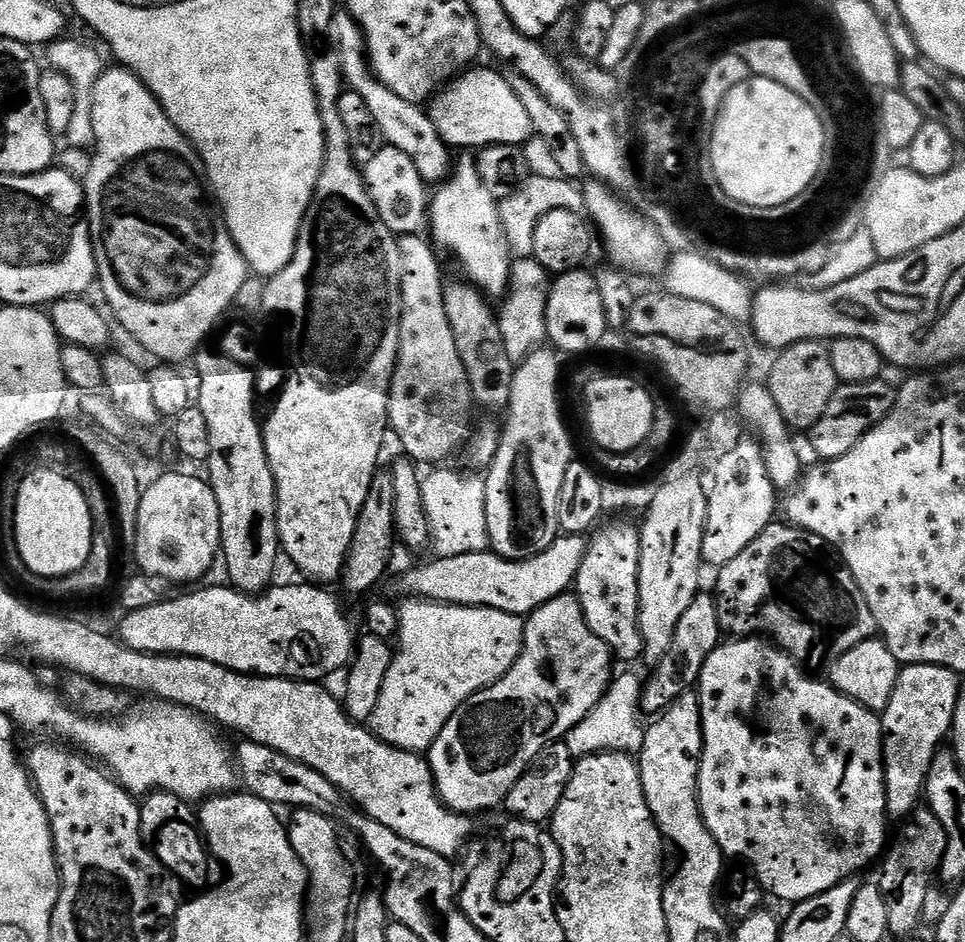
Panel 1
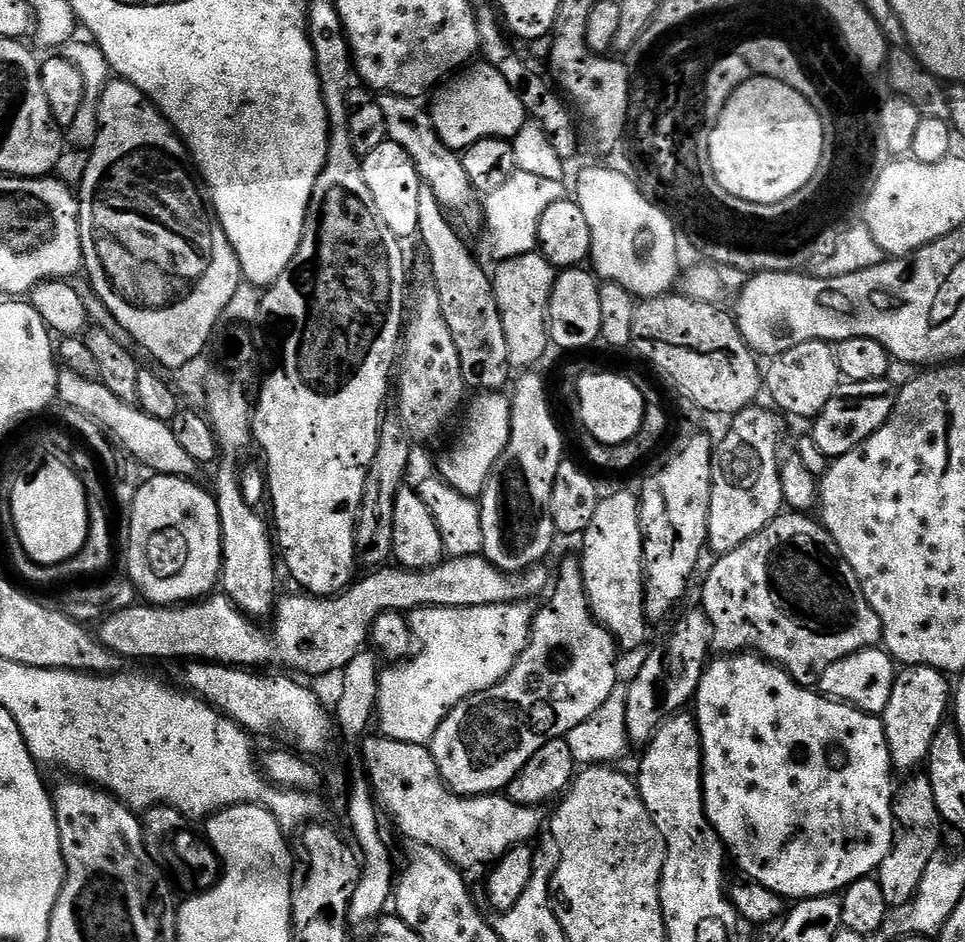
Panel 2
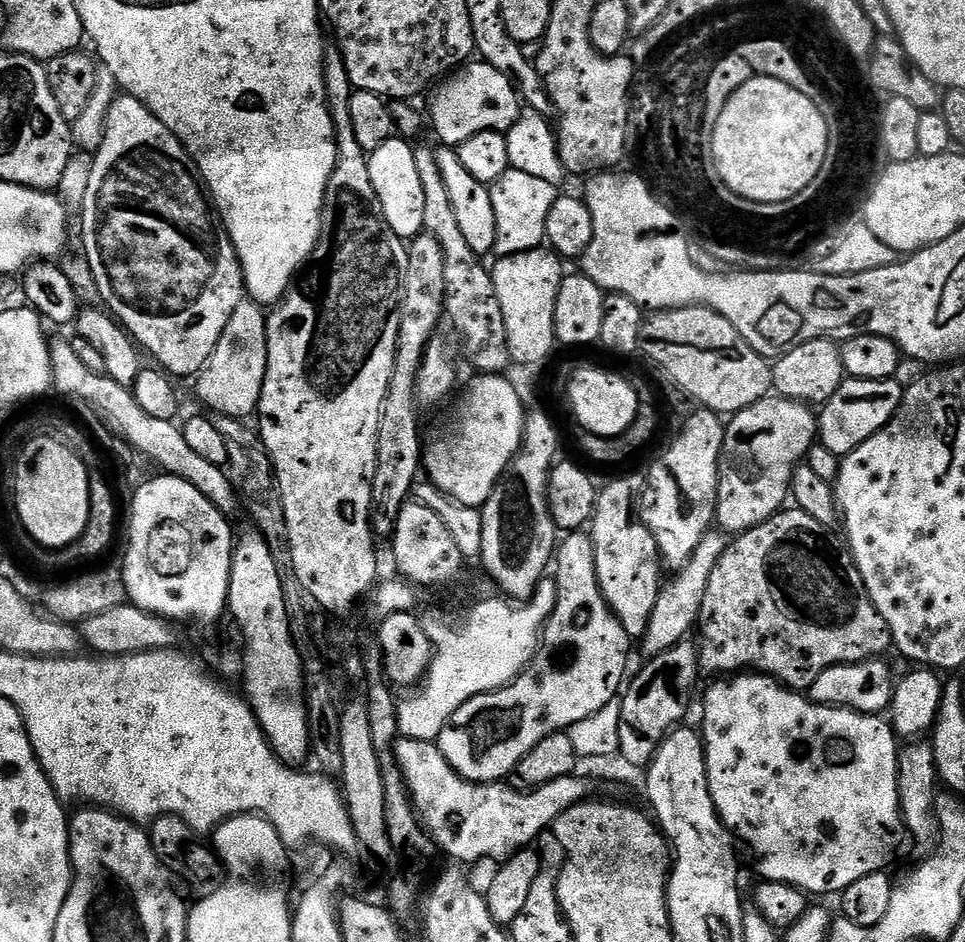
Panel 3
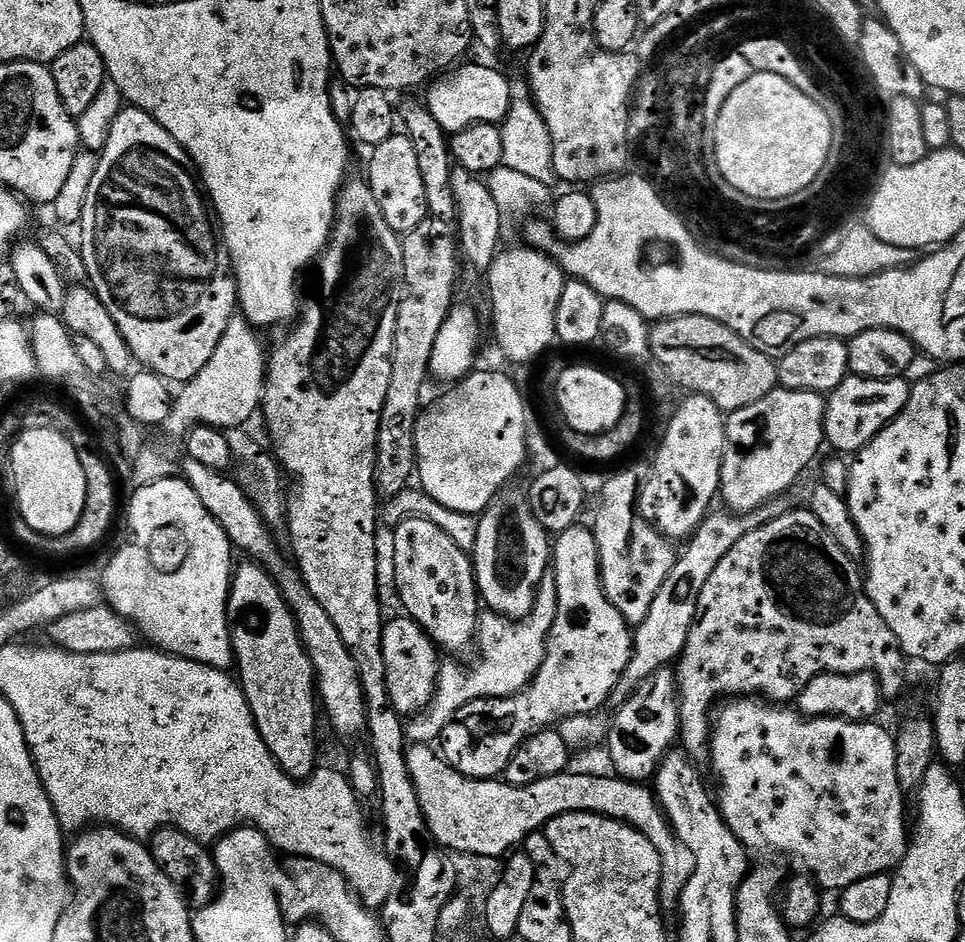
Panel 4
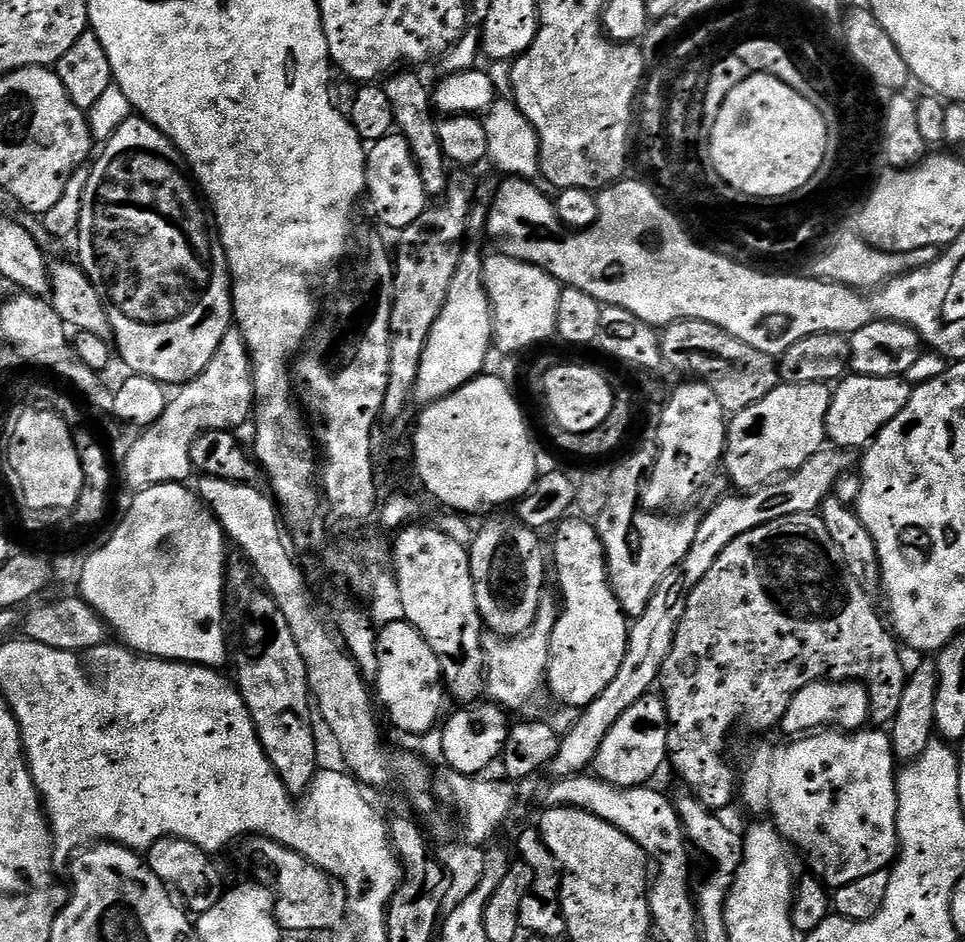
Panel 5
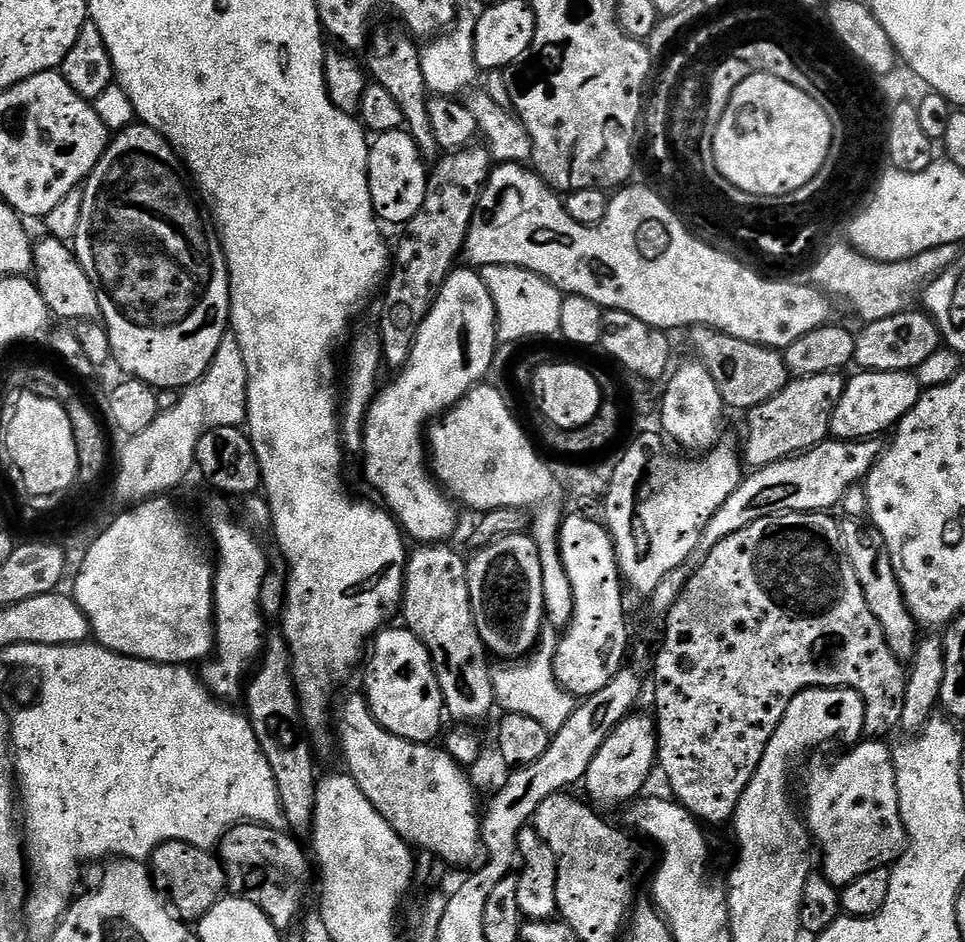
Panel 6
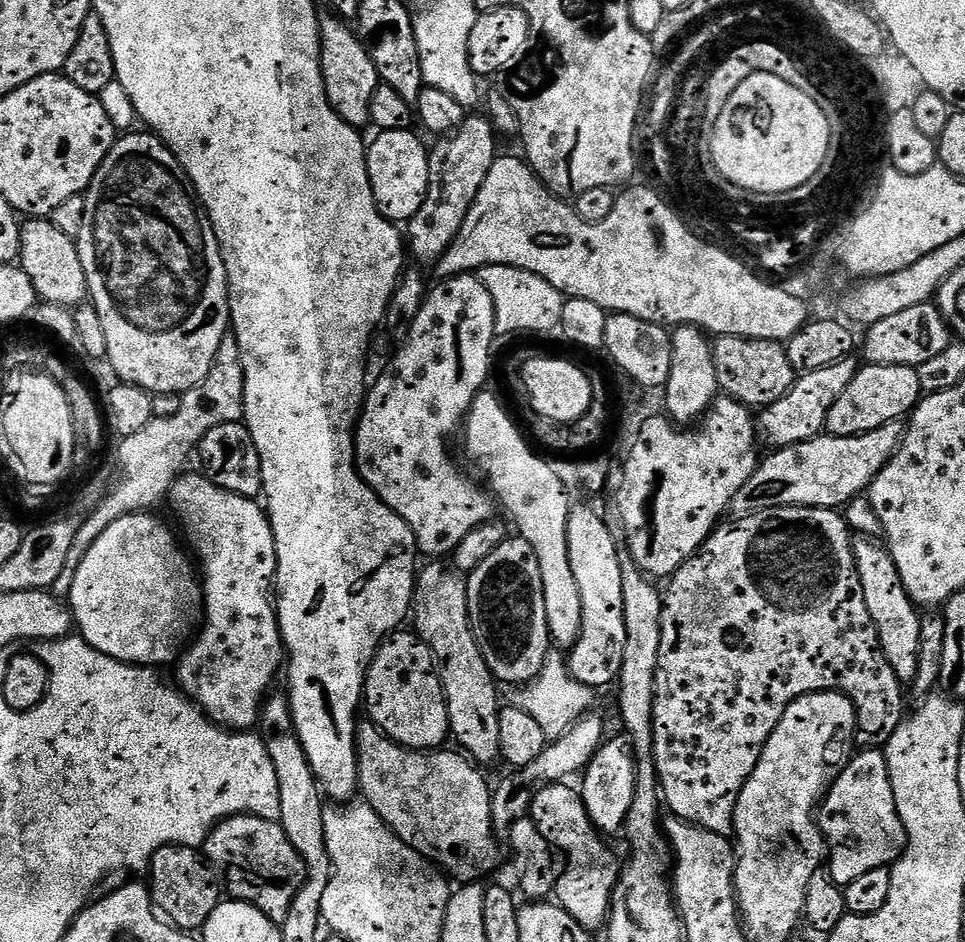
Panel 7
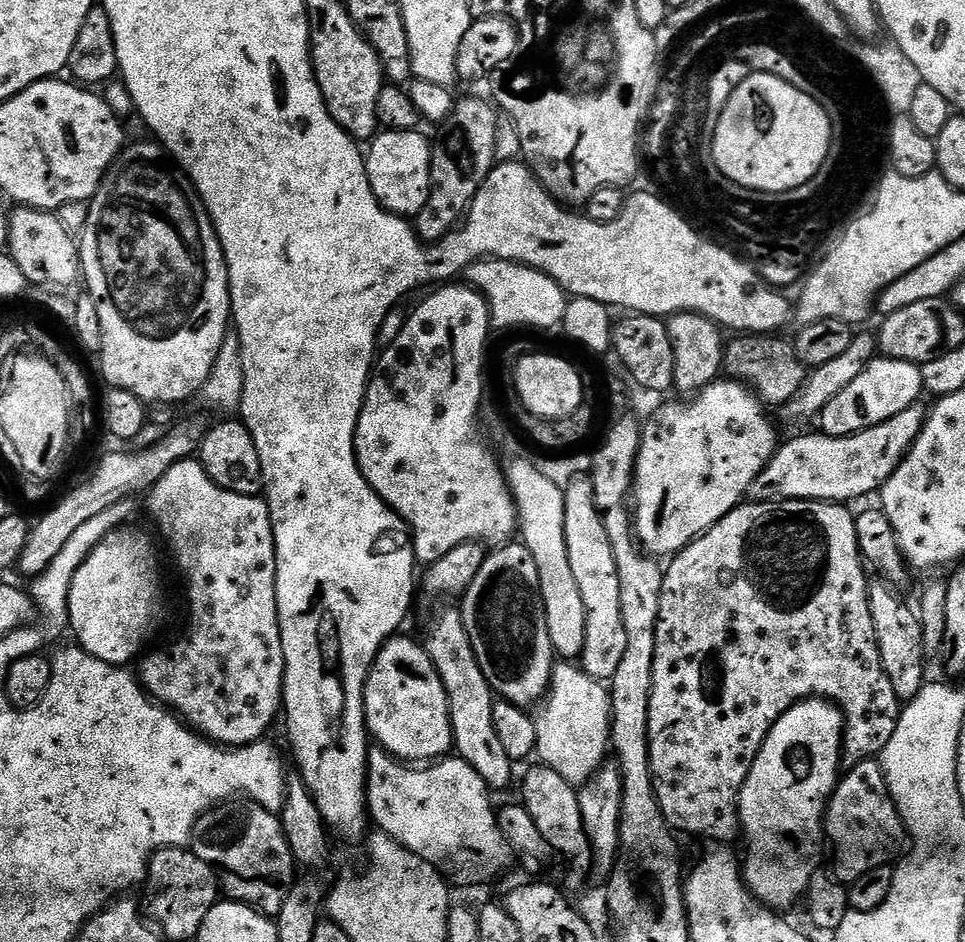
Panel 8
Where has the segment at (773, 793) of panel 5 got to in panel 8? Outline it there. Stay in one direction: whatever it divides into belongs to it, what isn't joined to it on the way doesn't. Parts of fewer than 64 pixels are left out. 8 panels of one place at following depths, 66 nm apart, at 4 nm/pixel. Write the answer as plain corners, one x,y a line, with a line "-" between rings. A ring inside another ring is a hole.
875,759
863,760
843,773
836,793
828,803
826,836
831,851
832,848
836,851
836,861
831,871
835,879
845,886
853,884
869,870
893,863
892,855
899,850
900,839
906,836
906,829
904,821
900,819
900,810
888,793
884,771

